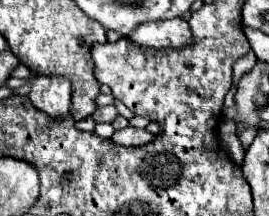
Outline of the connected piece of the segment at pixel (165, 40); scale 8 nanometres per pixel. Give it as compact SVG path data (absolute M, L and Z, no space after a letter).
M183 18L145 22L145 26L139 26L129 38L139 46L151 48L185 48L193 42L189 24Z

